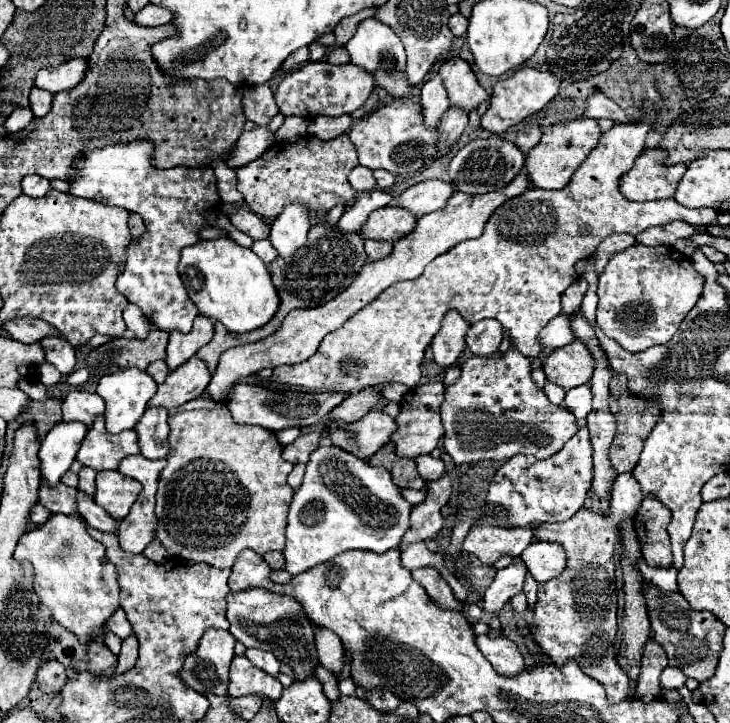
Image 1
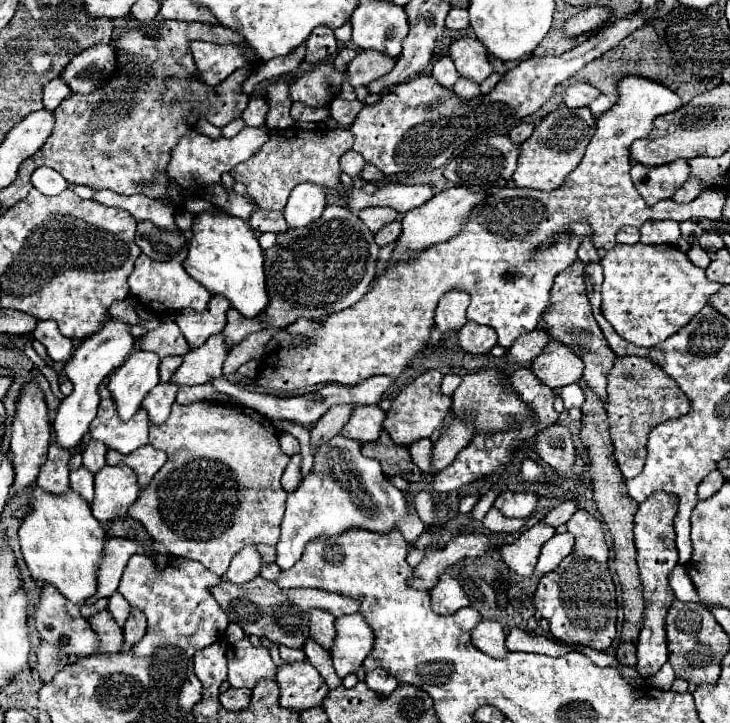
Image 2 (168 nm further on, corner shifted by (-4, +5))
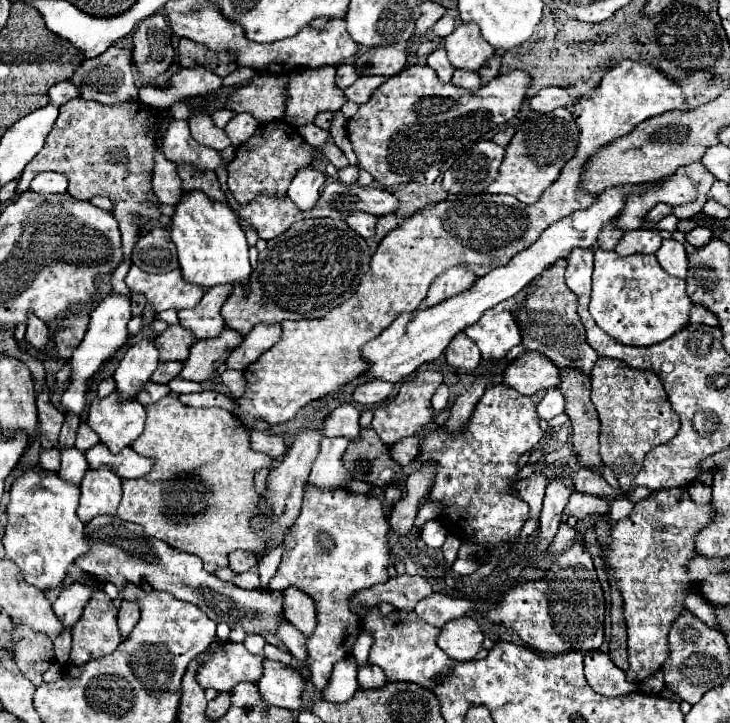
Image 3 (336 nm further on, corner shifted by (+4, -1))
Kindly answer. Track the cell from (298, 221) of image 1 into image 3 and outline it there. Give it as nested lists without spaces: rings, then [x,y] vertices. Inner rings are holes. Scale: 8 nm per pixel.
[[[311,163],[297,171],[297,175],[293,177],[293,181],[287,189],[287,195],[297,205],[297,209],[309,211],[315,207],[315,203],[319,199],[319,189],[323,183],[325,183],[325,173]]]

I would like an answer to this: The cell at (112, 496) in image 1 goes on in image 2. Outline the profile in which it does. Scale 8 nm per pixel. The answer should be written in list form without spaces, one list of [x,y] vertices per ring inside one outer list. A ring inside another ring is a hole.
[[[105,465],[99,473],[95,473],[95,499],[91,503],[91,511],[99,521],[111,521],[115,517],[125,517],[127,509],[139,497],[139,483],[133,469],[125,465]]]

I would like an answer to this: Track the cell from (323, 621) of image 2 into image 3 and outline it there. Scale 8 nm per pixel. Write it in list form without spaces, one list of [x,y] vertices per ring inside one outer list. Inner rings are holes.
[[[287,587],[283,591],[283,615],[293,623],[303,635],[311,635],[315,629],[315,603],[297,587]]]

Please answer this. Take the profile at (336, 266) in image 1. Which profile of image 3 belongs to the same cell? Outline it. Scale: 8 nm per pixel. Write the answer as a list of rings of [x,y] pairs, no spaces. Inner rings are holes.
[[[303,219],[299,223],[293,223],[283,235],[267,241],[267,245],[269,247],[259,253],[257,269],[251,273],[247,299],[243,299],[243,287],[233,287],[231,297],[221,309],[225,325],[243,335],[247,335],[257,323],[281,323],[287,319],[297,321],[323,317],[357,291],[359,279],[367,273],[369,259],[373,255],[363,237],[359,237],[345,221],[335,219]]]

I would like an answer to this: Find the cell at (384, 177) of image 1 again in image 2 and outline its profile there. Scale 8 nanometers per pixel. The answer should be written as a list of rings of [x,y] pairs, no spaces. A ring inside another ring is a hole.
[[[365,163],[365,167],[363,167],[363,173],[361,173],[361,179],[365,179],[365,181],[371,181],[371,183],[377,183],[377,181],[383,181],[383,179],[385,179],[385,175],[383,175],[379,169],[375,169],[375,165],[369,165],[369,163]]]

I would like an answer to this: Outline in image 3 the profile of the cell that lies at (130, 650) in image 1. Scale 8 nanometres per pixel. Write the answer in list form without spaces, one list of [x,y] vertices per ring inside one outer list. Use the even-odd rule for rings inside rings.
[[[121,601],[121,607],[119,607],[119,631],[121,631],[121,637],[127,637],[131,633],[131,629],[137,625],[139,621],[139,607],[131,601]]]

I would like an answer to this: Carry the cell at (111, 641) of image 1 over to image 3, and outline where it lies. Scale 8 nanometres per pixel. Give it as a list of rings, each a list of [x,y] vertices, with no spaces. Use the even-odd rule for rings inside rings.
[[[97,589],[95,595],[91,595],[71,635],[73,649],[69,661],[73,665],[83,665],[91,659],[105,657],[123,641],[117,627],[117,609],[103,589]]]

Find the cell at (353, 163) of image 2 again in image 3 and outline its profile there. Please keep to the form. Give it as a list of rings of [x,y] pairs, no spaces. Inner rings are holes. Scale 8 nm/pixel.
[[[325,143],[325,145],[323,145],[323,155],[325,155],[337,169],[343,169],[343,167],[349,165],[347,157],[343,155],[343,151],[341,151],[335,143]]]

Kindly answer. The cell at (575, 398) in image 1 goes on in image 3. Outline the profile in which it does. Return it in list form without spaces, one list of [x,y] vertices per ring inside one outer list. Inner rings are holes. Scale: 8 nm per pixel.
[[[549,389],[547,395],[541,399],[541,403],[537,405],[537,415],[539,415],[539,419],[549,421],[555,415],[563,413],[563,407],[565,407],[565,399],[563,399],[561,391],[559,389]]]

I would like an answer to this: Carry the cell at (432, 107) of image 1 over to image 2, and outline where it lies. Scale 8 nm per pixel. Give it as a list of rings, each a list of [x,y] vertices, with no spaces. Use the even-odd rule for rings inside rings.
[[[441,57],[439,61],[435,61],[431,77],[435,77],[435,81],[447,89],[453,87],[453,83],[459,79],[459,73],[455,71],[455,65],[451,61],[451,57]]]

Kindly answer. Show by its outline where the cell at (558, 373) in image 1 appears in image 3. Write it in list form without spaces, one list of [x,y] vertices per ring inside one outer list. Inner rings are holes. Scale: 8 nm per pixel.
[[[525,351],[503,371],[503,383],[521,395],[535,395],[537,391],[557,387],[559,381],[559,367],[535,351]]]

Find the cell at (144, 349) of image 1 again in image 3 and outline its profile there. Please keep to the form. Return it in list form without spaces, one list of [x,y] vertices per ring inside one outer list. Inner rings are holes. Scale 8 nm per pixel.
[[[169,325],[167,331],[163,331],[155,343],[161,353],[161,361],[185,361],[189,355],[189,347],[193,343],[195,335],[187,331],[181,325]]]

